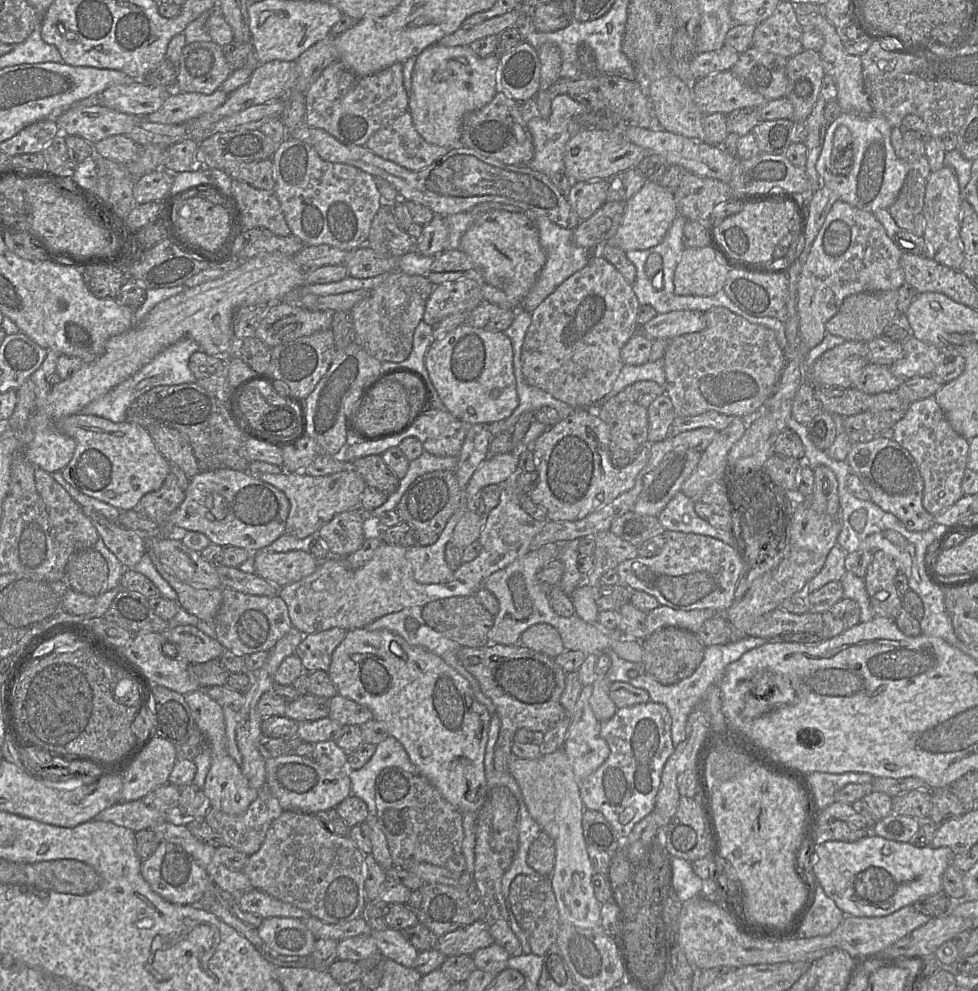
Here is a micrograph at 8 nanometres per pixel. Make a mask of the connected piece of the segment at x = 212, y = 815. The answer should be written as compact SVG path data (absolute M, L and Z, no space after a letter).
M265 783L258 790L257 798L248 806L244 813L232 816L214 807L210 807L205 816L205 821L220 835L222 845L231 846L247 856L251 856L260 849L271 823L283 812L284 810L280 806L278 800Z

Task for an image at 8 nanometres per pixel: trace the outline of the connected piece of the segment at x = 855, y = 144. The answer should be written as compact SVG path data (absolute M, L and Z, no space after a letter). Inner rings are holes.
M842 113L833 123L828 125L821 153L816 163L816 170L821 179L821 183L834 191L838 199L851 206L874 213L878 209L888 209L897 199L900 190L905 182L908 166L899 159L891 145L892 127L885 118L874 113L867 119L858 118L853 115ZM841 126L846 126L852 134L851 150L847 161L841 164L832 164L832 150L835 130Z

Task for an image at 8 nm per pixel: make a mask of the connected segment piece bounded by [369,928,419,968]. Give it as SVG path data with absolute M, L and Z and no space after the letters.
M387 928L369 932L383 958L391 959L407 968L414 968L419 951L406 940L401 931Z

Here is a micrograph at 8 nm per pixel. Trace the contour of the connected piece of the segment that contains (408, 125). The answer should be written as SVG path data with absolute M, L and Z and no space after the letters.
M409 111L372 134L365 147L377 156L414 172L428 167L452 149L426 142L415 129Z

